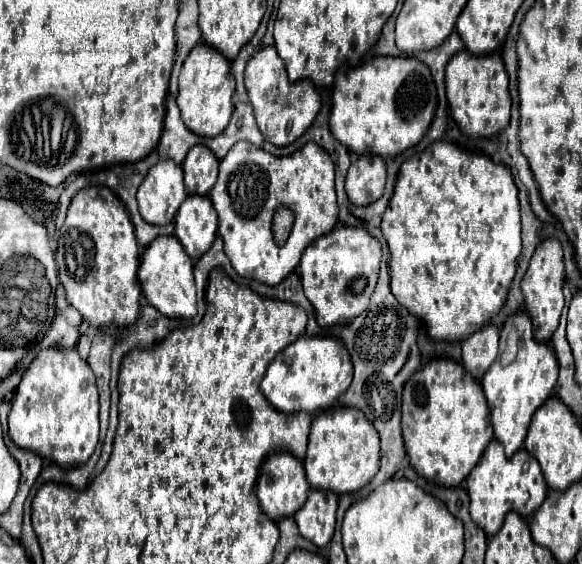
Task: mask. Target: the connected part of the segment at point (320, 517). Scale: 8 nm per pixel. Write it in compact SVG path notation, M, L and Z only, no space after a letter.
M311 490L307 502L295 514L299 532L317 546L325 546L335 530L337 494L329 490Z

